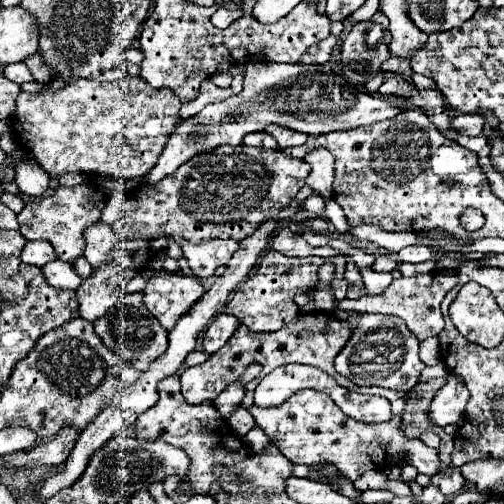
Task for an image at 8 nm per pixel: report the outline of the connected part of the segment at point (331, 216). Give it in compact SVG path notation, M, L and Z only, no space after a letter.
M328 198L326 200L326 216L328 220L334 224L334 228L338 232L348 232L348 222L346 222L346 216L344 216L344 210L340 208L340 204L334 200L334 198Z

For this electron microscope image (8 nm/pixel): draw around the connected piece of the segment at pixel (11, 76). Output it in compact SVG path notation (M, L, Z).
M16 62L16 64L8 64L4 68L4 74L8 80L16 82L16 84L24 84L24 82L32 82L32 72L24 62Z

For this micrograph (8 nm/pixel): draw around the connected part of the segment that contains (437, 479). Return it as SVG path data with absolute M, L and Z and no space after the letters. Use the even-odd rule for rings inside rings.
M450 466L444 472L431 477L431 482L446 496L456 494L464 486L464 478L460 474L460 468L454 468L454 466Z

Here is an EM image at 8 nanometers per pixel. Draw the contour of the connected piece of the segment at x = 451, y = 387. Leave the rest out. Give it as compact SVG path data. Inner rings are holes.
M448 374L448 382L438 390L430 406L430 418L438 426L458 424L464 418L468 404L468 390L458 374Z

